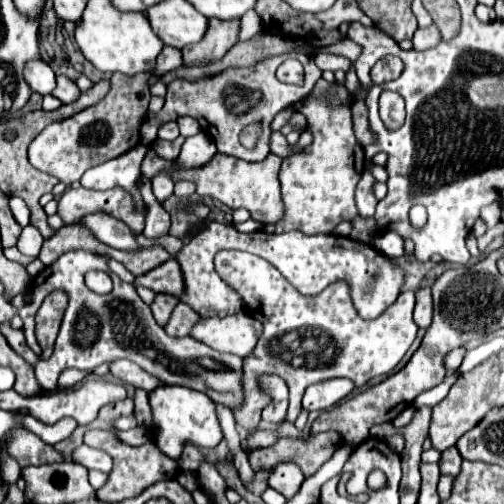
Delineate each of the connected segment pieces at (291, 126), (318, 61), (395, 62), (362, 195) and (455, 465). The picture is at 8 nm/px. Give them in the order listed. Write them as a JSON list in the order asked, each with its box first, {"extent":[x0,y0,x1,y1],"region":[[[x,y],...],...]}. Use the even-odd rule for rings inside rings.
[{"extent":[281,111,307,135],"region":[[[295,111],[295,113],[291,115],[291,119],[285,123],[285,127],[281,129],[281,133],[283,133],[283,135],[287,135],[287,133],[291,133],[291,131],[297,131],[297,133],[301,133],[305,127],[307,127],[307,121],[305,121],[305,117],[303,117],[299,111]]]},{"extent":[313,55,351,71],"region":[[[315,55],[313,61],[321,71],[337,71],[337,69],[349,71],[349,67],[351,67],[351,61],[345,57],[339,57],[339,55]]]},{"extent":[371,57,403,83],"region":[[[383,57],[371,69],[371,77],[375,79],[375,83],[385,83],[385,81],[391,81],[391,79],[399,77],[401,67],[403,65],[401,65],[401,61],[397,57]]]},{"extent":[355,173,377,217],"region":[[[363,173],[359,185],[357,185],[357,191],[355,191],[355,203],[357,203],[357,209],[359,209],[359,215],[361,217],[373,217],[375,213],[375,207],[377,207],[377,199],[373,195],[373,175],[369,173]]]},{"extent":[439,447,461,475],"region":[[[451,447],[451,449],[447,449],[447,451],[443,451],[443,455],[441,455],[441,461],[439,461],[439,467],[441,467],[441,473],[445,473],[445,475],[457,475],[459,473],[459,469],[461,469],[461,455],[459,455],[459,451],[457,451],[457,447]]]}]

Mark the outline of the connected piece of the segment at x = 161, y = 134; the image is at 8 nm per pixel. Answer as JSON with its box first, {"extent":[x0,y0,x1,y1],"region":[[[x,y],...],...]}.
{"extent":[158,121,180,141],"region":[[[175,121],[166,123],[158,131],[158,139],[173,141],[180,135],[178,125]]]}

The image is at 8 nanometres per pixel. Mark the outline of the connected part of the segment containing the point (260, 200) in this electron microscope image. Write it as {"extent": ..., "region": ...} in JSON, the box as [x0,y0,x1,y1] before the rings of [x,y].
{"extent":[173,155,283,225],"region":[[[215,155],[215,161],[207,163],[205,167],[191,169],[191,171],[181,171],[173,175],[173,181],[187,179],[197,185],[197,193],[201,197],[213,197],[225,203],[231,209],[245,207],[251,217],[263,225],[275,223],[283,215],[283,203],[281,203],[281,193],[279,193],[279,167],[281,167],[281,157],[277,155],[267,155],[261,163],[249,163],[243,159],[235,159],[229,155]]]}

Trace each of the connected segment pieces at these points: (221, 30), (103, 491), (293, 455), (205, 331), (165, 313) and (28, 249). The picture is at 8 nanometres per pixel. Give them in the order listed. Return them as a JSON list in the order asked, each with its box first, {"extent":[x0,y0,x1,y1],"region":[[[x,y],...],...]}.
[{"extent":[183,19,239,61],"region":[[[209,19],[207,33],[203,39],[195,45],[183,47],[183,61],[217,61],[221,59],[235,43],[239,35],[239,19],[221,21],[221,19]]]},{"extent":[83,429,181,501],"region":[[[99,429],[87,431],[83,443],[109,453],[113,459],[113,471],[109,473],[107,483],[97,491],[97,497],[101,501],[123,501],[123,499],[135,497],[141,491],[145,491],[149,485],[153,485],[157,481],[165,481],[165,479],[177,479],[177,475],[181,473],[179,463],[173,459],[167,459],[167,455],[159,453],[159,449],[151,443],[145,443],[141,447],[131,447],[131,445],[115,439],[115,435],[111,435],[109,431],[99,431]]]},{"extent":[249,431,341,477],"region":[[[335,431],[307,435],[299,439],[279,439],[275,445],[265,449],[255,449],[249,453],[249,465],[259,469],[271,469],[277,461],[293,461],[303,471],[305,477],[317,472],[317,469],[329,461],[335,449],[341,445],[339,435]]]},{"extent":[189,313,263,357],"region":[[[235,313],[229,317],[199,319],[189,335],[219,353],[243,357],[251,353],[251,347],[255,347],[259,329],[263,327],[257,319],[251,319],[247,313]]]},{"extent":[151,293,179,325],"region":[[[157,293],[153,303],[151,303],[151,311],[153,311],[153,317],[159,325],[165,325],[173,307],[179,303],[179,299],[175,295],[163,295],[163,293]]]},{"extent":[17,225,43,257],"region":[[[27,225],[23,227],[21,235],[19,235],[19,241],[17,241],[17,249],[23,253],[23,255],[29,255],[29,257],[37,257],[39,251],[41,251],[41,245],[43,245],[43,237],[41,233],[33,227],[33,225]]]}]

